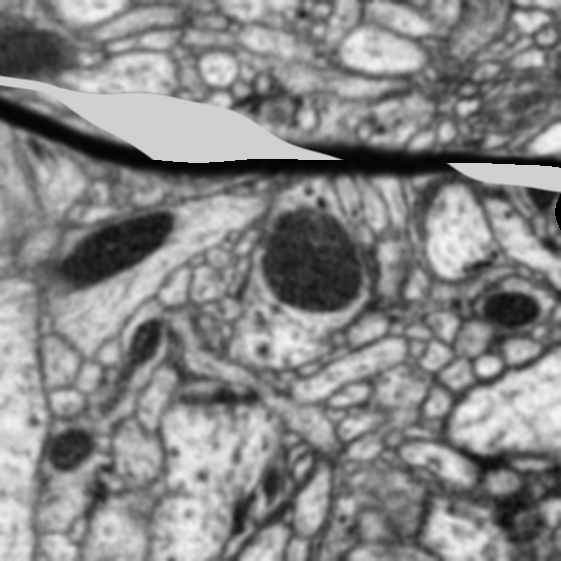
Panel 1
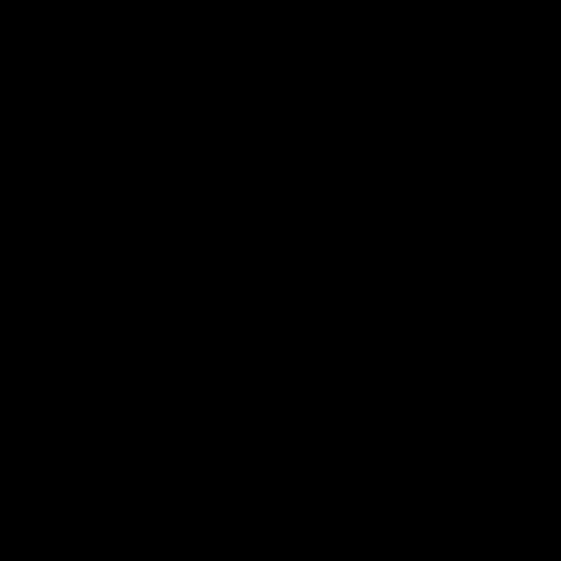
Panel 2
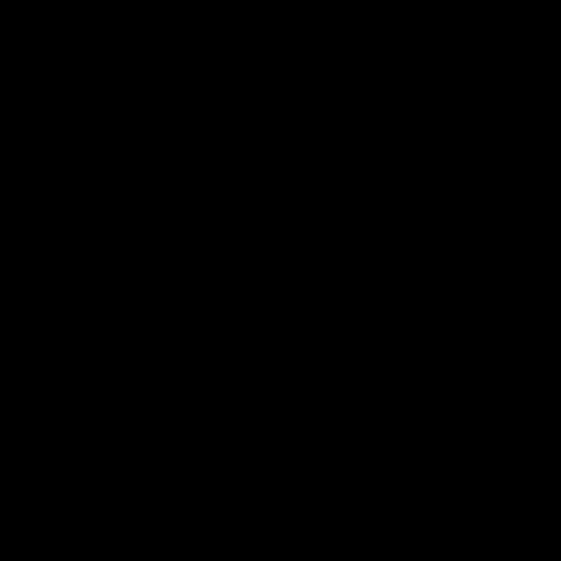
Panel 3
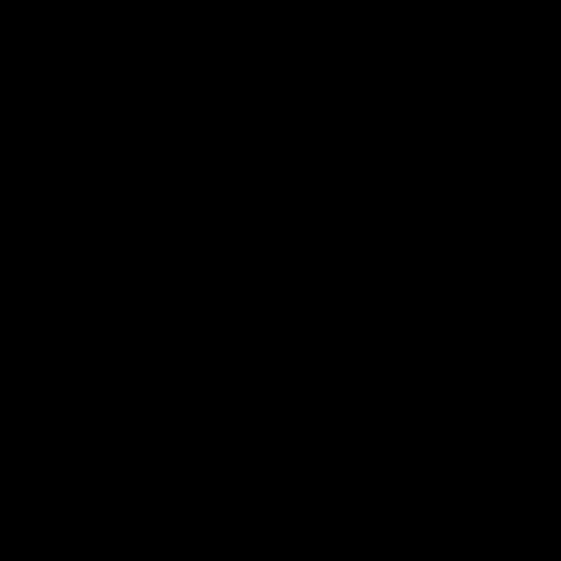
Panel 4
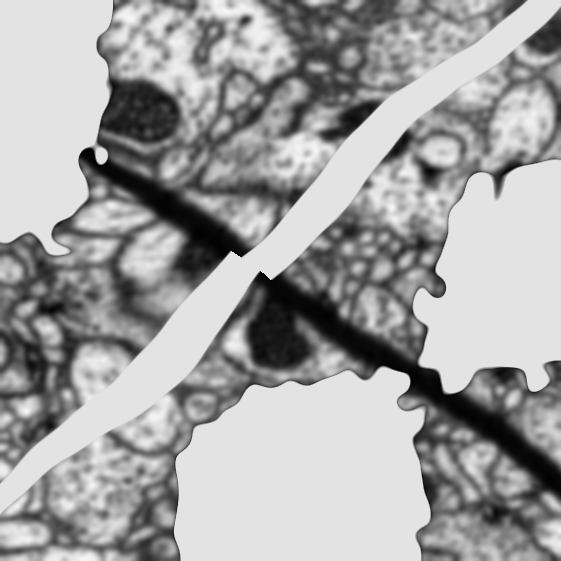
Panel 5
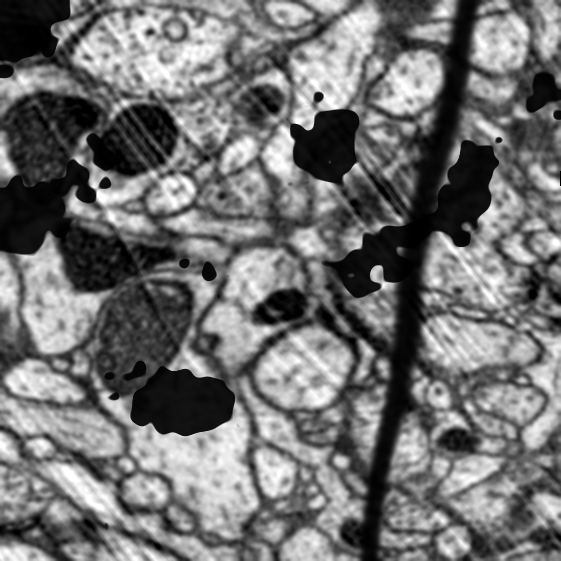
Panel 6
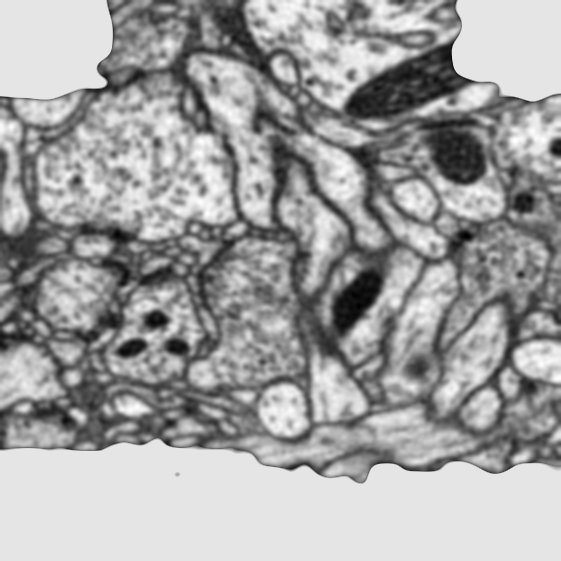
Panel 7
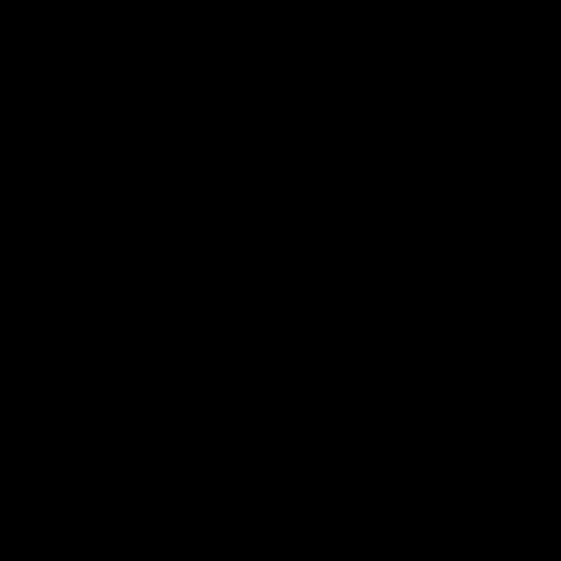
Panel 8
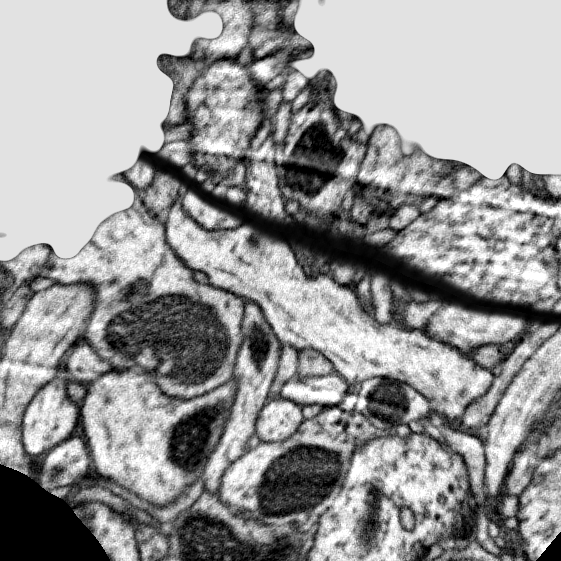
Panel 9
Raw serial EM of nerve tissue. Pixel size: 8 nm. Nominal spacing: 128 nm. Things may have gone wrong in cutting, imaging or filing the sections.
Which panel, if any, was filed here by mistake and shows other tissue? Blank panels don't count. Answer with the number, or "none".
1

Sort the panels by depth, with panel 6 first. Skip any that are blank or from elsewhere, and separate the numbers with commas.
6, 9, 7, 5

